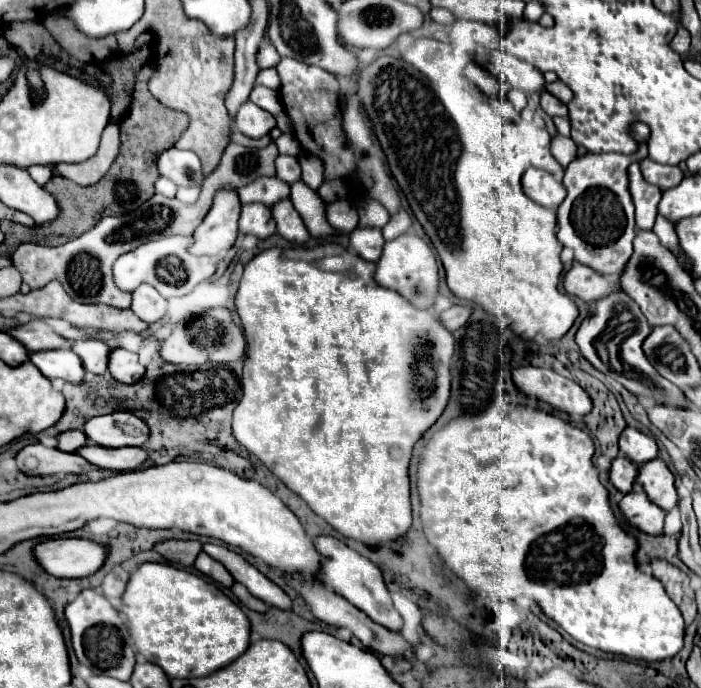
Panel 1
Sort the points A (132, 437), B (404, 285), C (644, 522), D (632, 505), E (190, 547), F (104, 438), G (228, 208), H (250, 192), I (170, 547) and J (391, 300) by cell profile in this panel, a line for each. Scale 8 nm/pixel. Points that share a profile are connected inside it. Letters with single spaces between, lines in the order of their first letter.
A F
B
C D
E I
G
H
J

